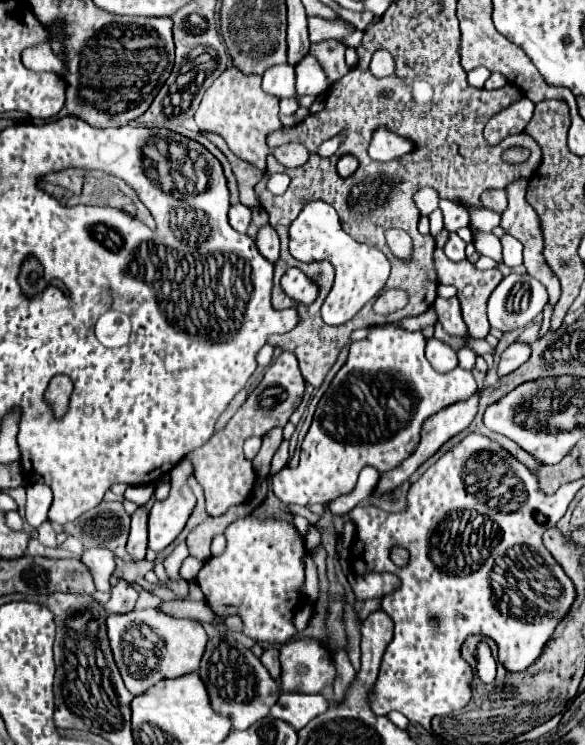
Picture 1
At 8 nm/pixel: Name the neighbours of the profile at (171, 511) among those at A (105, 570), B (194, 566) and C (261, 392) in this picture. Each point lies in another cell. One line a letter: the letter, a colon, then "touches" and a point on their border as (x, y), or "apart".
A: apart
B: apart
C: touches (191, 465)

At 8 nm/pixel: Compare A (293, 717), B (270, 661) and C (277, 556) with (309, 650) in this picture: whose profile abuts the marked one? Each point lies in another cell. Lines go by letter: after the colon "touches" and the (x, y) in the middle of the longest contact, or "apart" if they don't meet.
A: touches (302, 693)
B: touches (280, 665)
C: touches (289, 641)

